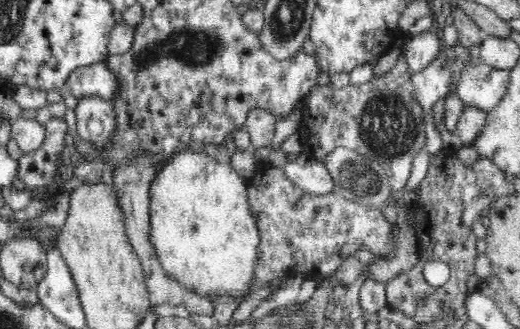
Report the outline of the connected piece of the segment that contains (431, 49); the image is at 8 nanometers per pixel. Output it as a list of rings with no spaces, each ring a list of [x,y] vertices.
[[[434,29],[423,31],[410,38],[407,44],[405,58],[409,69],[413,72],[419,72],[427,68],[438,53],[440,44],[439,37]]]

